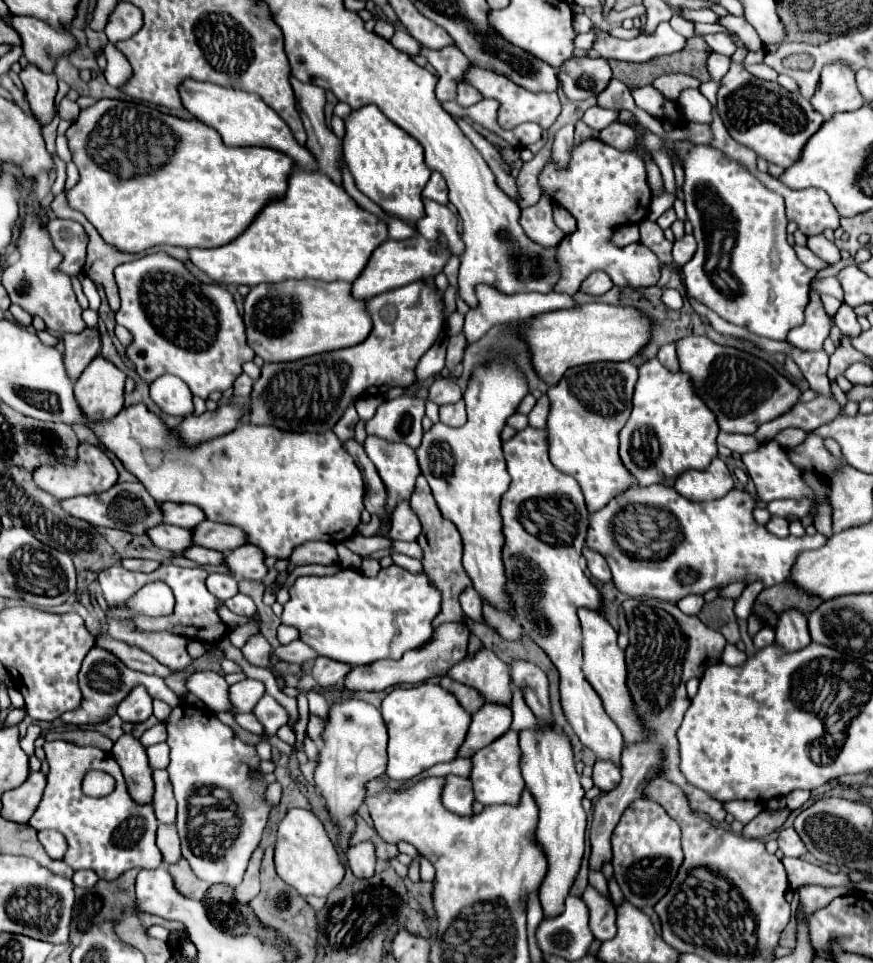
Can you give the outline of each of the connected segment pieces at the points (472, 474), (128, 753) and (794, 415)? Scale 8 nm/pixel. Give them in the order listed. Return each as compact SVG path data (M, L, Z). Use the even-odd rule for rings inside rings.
M502 361L476 367L464 393L468 411L466 425L452 429L444 423L436 423L424 433L422 445L416 449L422 475L428 479L442 515L450 519L462 535L464 569L472 579L472 587L488 605L512 619L516 619L516 607L506 589L508 579L502 561L504 533L500 515L500 499L508 491L510 475L502 455L500 431L506 419L516 413L526 393L526 379L512 363Z
M122 735L114 747L112 757L122 767L124 779L128 783L128 793L138 805L152 803L154 787L152 787L152 769L148 765L146 749L132 735Z
M830 399L796 403L796 407L792 407L778 419L768 421L762 427L758 427L758 431L754 435L756 435L756 439L760 439L760 443L766 443L766 441L772 441L774 435L786 427L800 427L804 431L812 431L812 429L836 419L838 409L840 409L840 405Z

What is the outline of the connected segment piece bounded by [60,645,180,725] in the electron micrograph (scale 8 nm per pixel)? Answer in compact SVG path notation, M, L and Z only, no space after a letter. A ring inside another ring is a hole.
M94 645L88 651L88 655L82 661L82 669L80 669L78 677L80 677L80 689L82 689L82 695L84 695L82 705L76 711L68 711L68 713L60 715L60 719L64 723L70 723L70 725L96 725L96 723L110 719L116 713L116 707L120 705L120 701L124 701L126 695L138 685L146 687L146 691L152 699L160 699L160 701L168 703L170 707L176 707L176 703L180 705L180 699L176 701L176 695L172 693L172 689L168 689L164 679L126 667L114 653L104 651L100 645Z

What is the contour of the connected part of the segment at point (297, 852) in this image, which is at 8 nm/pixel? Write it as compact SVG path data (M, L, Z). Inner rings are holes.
M290 809L280 821L274 845L274 865L278 877L304 897L326 897L328 891L332 891L344 877L344 867L340 863L338 849L328 839L326 829L318 821L318 817L308 809Z

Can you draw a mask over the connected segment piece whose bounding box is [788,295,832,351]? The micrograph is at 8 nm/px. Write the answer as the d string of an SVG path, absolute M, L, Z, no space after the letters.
M810 295L810 305L806 307L806 321L804 325L788 333L788 343L802 351L820 351L824 339L830 333L830 321L832 319L826 315L820 297Z

